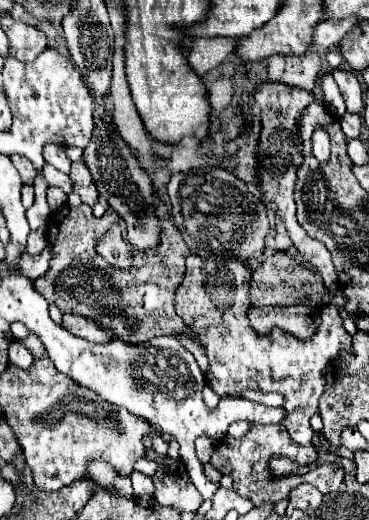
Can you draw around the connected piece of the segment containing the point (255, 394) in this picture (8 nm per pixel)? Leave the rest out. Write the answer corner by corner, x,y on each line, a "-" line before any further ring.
243,391
241,393
243,399
249,399
249,401
255,401
255,403
261,403
261,405
269,405
269,407
279,407
283,403
283,399
279,397
279,393
261,393
261,391

